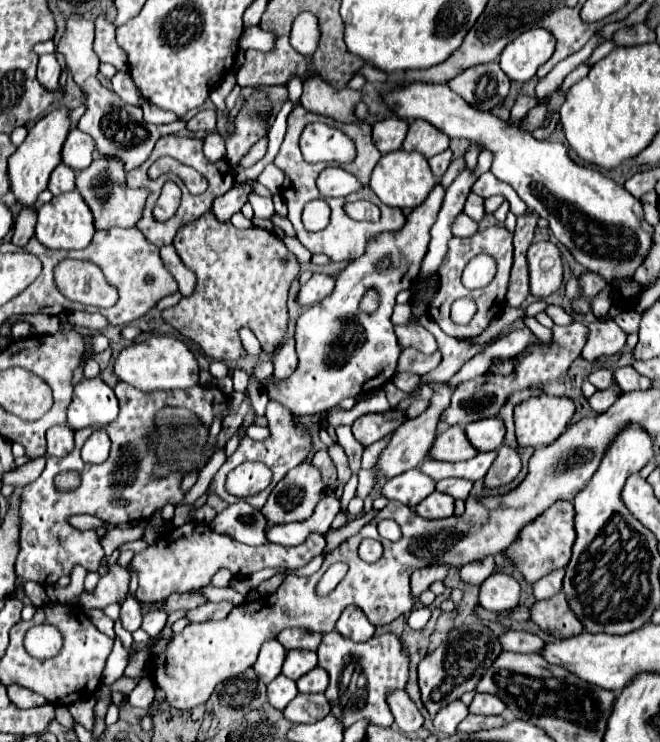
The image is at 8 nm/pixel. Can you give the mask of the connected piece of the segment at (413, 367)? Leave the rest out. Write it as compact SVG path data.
M404 348L400 354L400 362L398 362L398 372L414 372L414 374L426 374L430 370L434 370L438 364L442 362L442 354L434 352L434 354L422 354L416 348Z

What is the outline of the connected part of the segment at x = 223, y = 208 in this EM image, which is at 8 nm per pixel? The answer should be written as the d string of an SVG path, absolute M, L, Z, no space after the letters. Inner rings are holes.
M234 184L232 190L228 190L224 196L216 198L216 202L212 204L212 212L216 214L218 220L226 222L232 218L232 214L240 212L240 208L248 202L248 194L252 192L250 184Z

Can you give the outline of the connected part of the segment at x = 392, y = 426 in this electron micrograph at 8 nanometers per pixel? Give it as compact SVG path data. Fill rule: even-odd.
M402 410L364 414L352 424L352 432L360 444L368 446L368 444L374 444L374 442L382 440L384 436L392 434L400 424L404 424L404 420L408 420L408 418L406 418L406 412L402 412Z

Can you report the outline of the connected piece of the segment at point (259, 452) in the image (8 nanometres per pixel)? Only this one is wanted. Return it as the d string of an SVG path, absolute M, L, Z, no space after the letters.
M268 402L268 426L270 426L270 432L272 432L268 440L262 440L262 442L256 442L256 440L242 440L240 446L238 446L238 450L236 450L230 458L226 458L226 462L222 464L222 468L218 470L218 474L214 476L214 480L212 480L214 492L218 492L220 498L226 500L228 504L234 504L234 502L238 500L238 498L232 498L230 492L226 490L226 476L228 476L228 472L234 470L238 464L248 462L248 460L252 460L252 462L264 462L264 464L272 470L272 474L274 474L272 484L270 484L266 490L262 490L260 494L254 494L254 496L250 496L250 498L244 498L244 500L246 500L248 504L252 504L254 508L262 508L262 506L266 504L270 492L274 490L274 486L284 478L284 474L286 474L288 470L292 470L296 464L302 464L302 462L308 458L308 454L312 452L310 430L308 430L302 422L298 422L296 416L294 416L286 406L282 406L282 404L278 404L278 402Z

